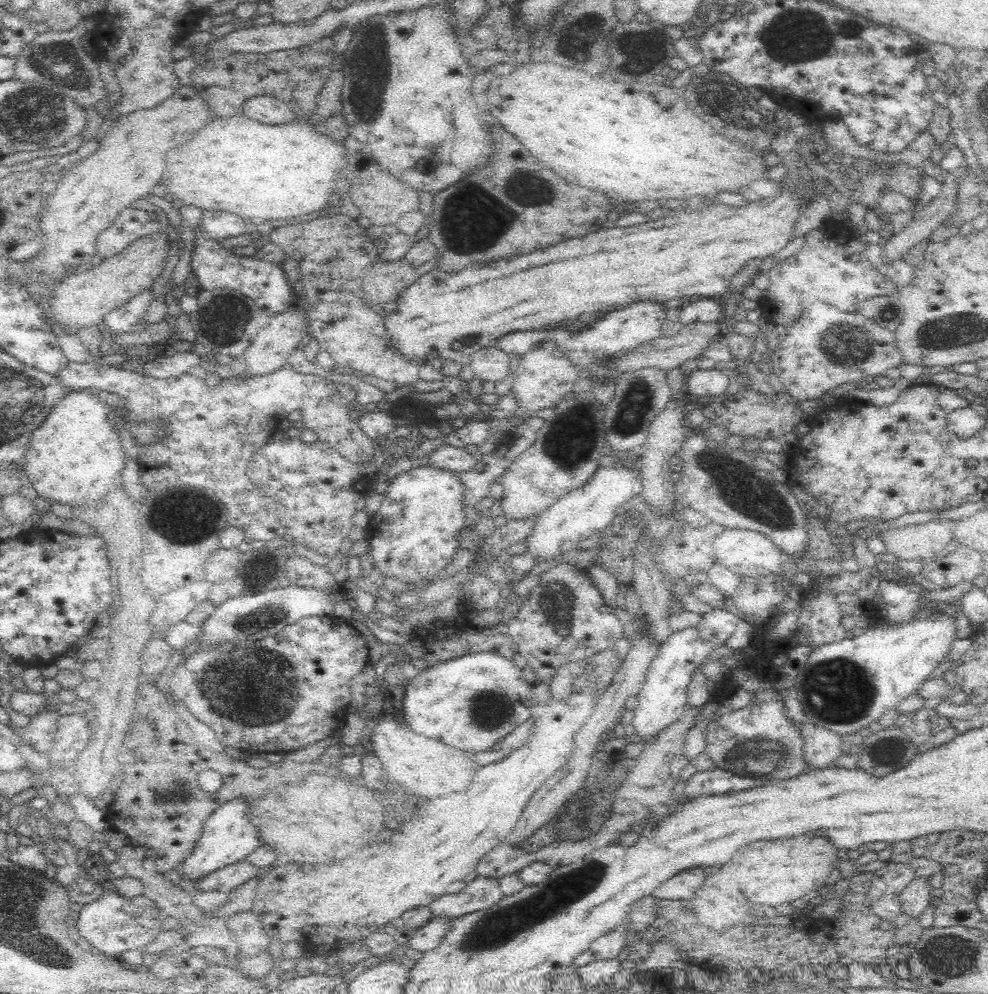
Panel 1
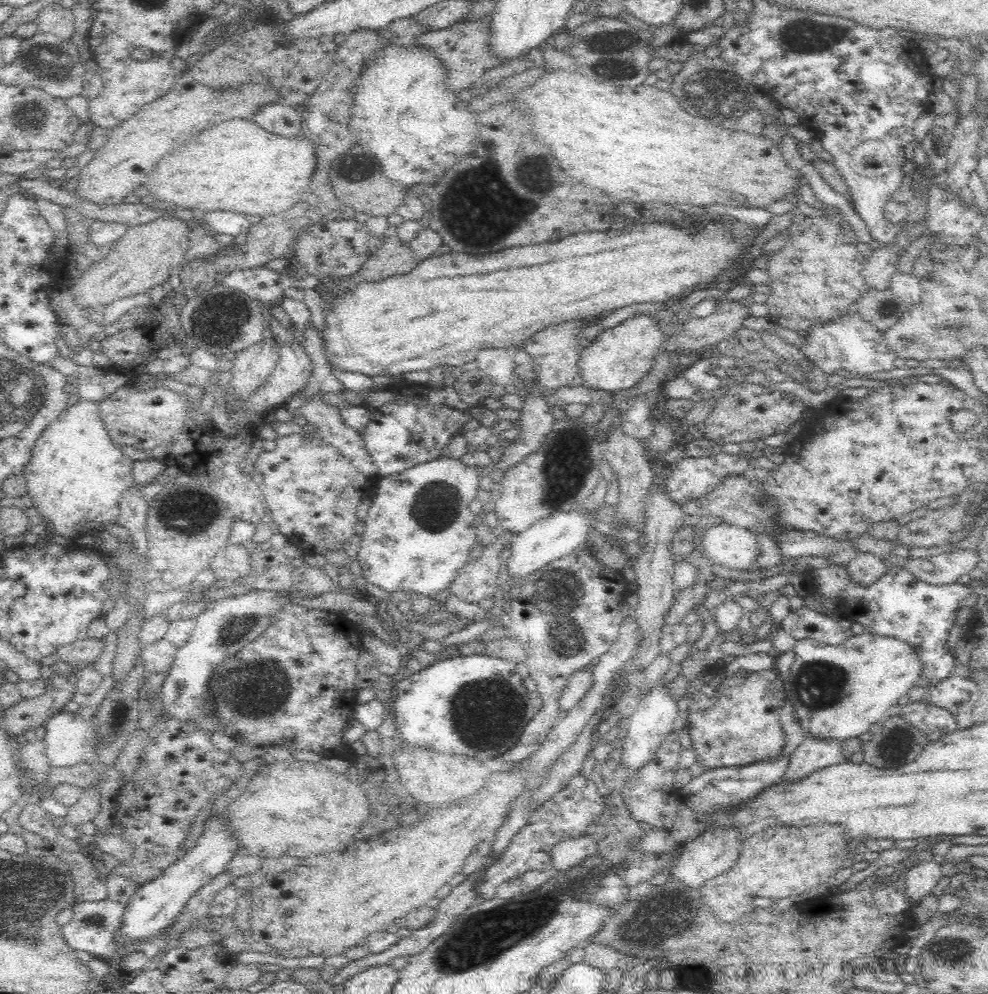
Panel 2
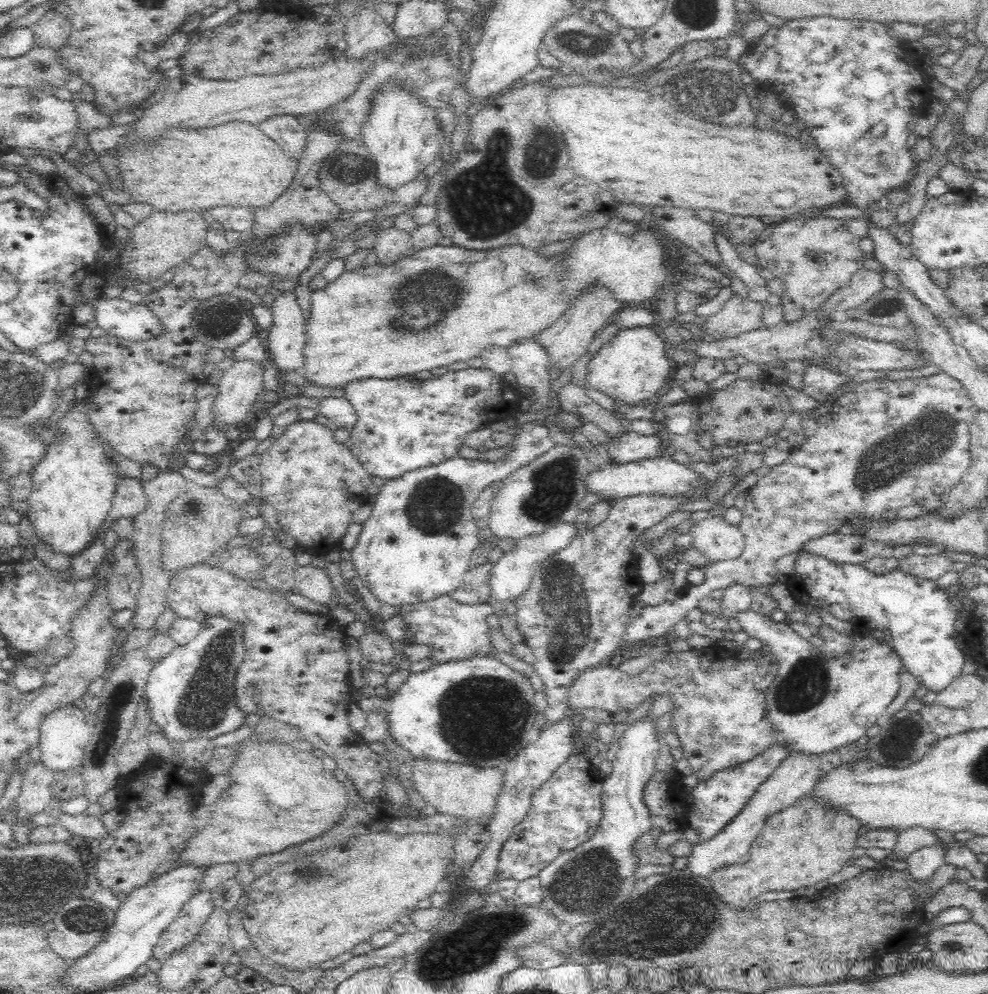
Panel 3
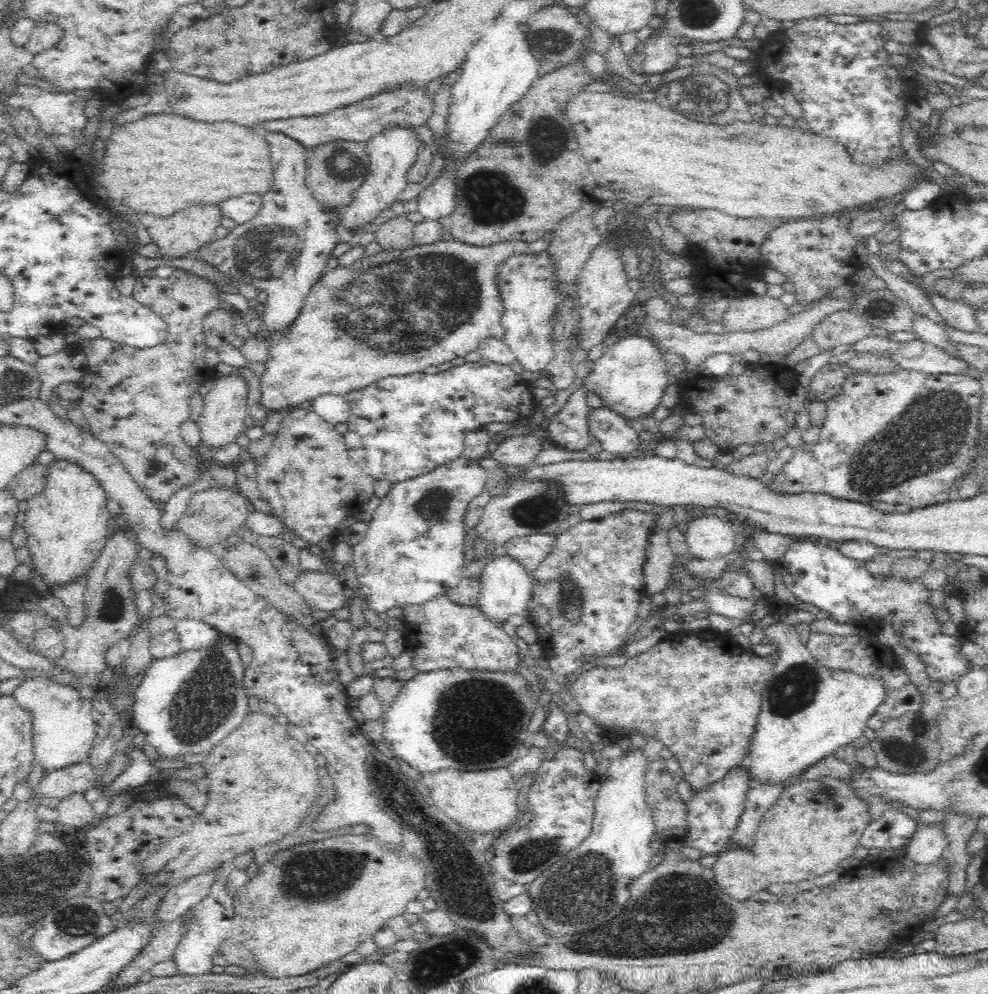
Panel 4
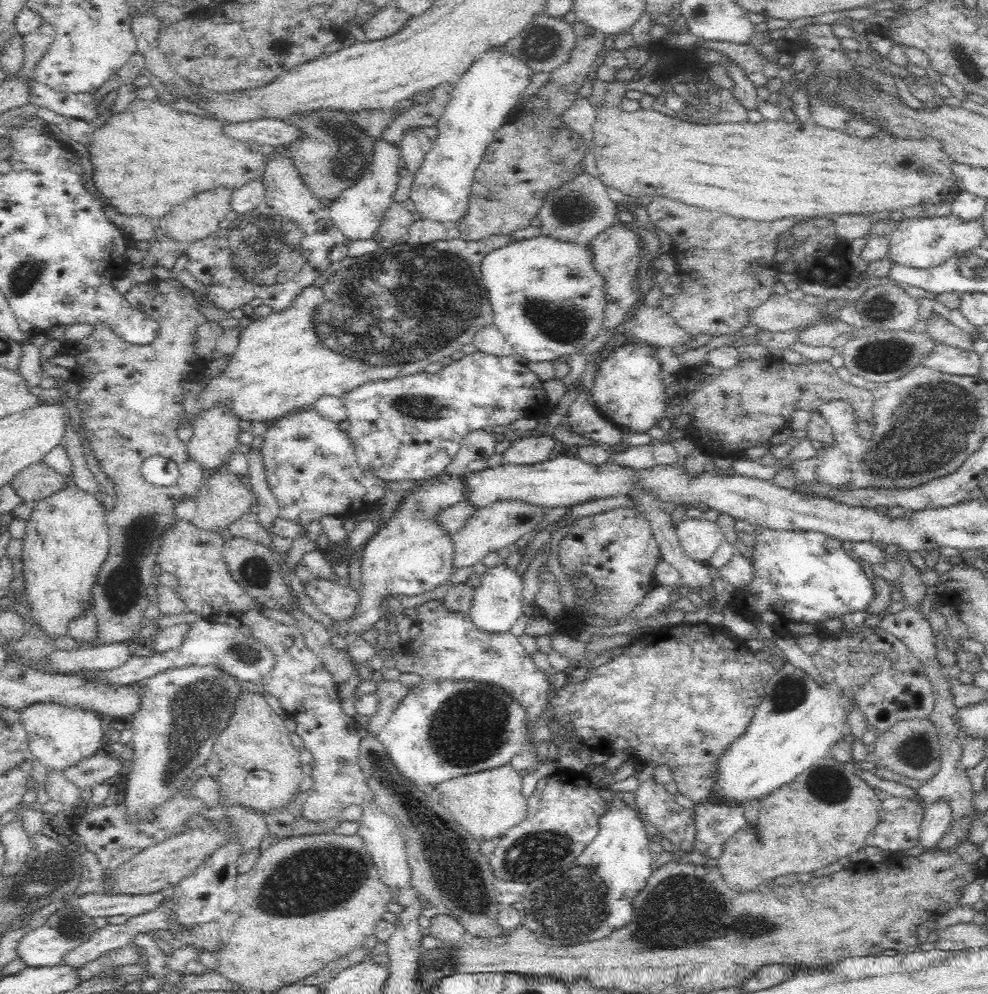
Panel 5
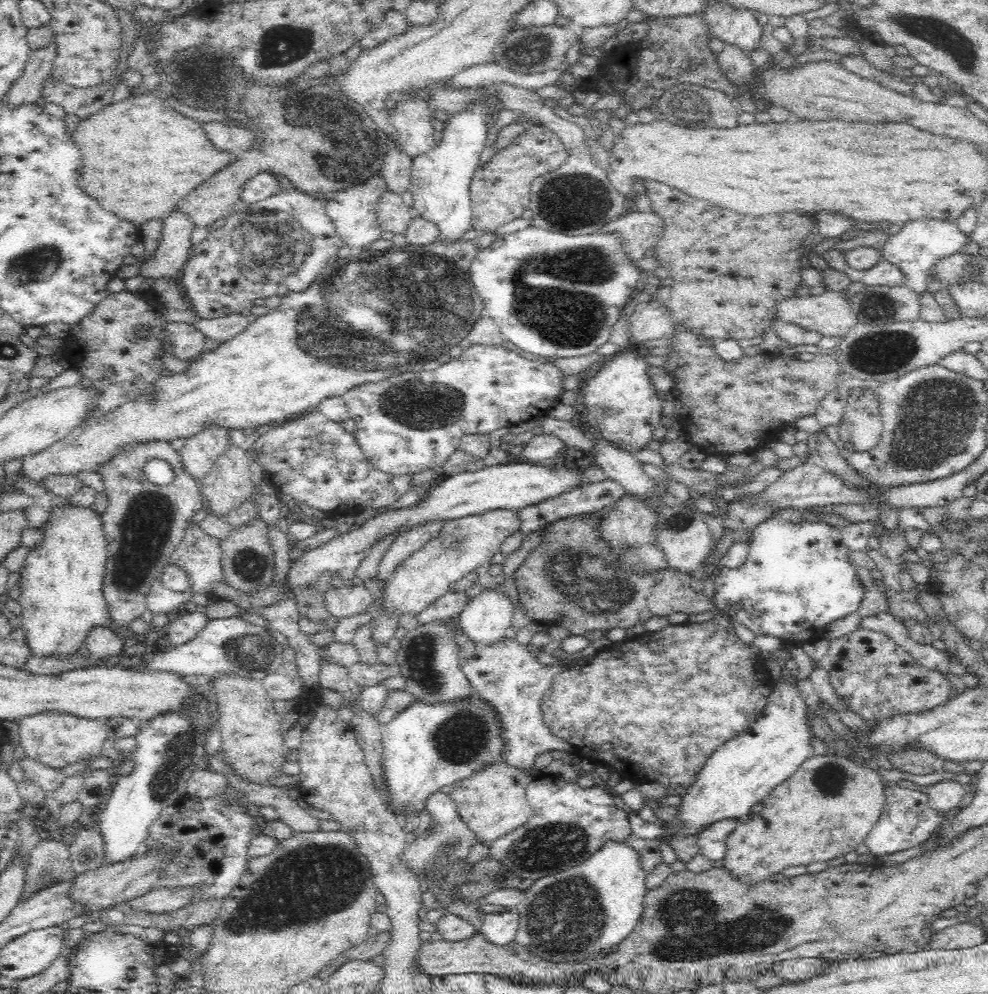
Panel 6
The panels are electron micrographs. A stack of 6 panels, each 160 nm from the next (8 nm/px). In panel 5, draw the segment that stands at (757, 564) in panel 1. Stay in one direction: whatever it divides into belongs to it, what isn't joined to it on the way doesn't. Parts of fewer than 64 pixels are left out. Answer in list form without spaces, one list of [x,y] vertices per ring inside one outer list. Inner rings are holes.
[[[684,516],[675,526],[682,551],[694,561],[708,563],[723,541],[724,534],[718,523],[699,518]]]

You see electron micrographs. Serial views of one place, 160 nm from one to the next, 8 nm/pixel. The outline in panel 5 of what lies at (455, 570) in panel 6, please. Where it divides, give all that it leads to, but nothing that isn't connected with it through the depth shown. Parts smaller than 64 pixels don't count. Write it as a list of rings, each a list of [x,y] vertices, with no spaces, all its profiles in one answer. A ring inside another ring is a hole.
[[[502,500],[488,504],[484,508],[476,509],[470,520],[454,533],[451,538],[454,542],[454,567],[456,570],[470,567],[490,552],[497,552],[515,544],[525,534],[536,532],[536,526],[544,522],[544,506],[528,504],[521,500]]]

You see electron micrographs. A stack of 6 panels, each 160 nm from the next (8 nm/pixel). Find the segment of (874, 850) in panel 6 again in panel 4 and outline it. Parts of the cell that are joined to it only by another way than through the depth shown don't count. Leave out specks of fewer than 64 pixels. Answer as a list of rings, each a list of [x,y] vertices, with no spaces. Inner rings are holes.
[[[888,809],[864,829],[859,844],[864,848],[888,850],[909,842],[915,834],[916,822],[902,811]]]

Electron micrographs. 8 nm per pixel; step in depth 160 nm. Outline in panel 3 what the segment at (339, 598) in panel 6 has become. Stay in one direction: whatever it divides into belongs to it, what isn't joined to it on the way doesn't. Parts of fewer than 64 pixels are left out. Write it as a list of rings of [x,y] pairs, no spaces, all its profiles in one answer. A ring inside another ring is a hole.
[[[298,566],[294,572],[295,591],[298,594],[310,598],[316,604],[327,604],[332,600],[332,592],[335,590],[331,584],[329,574],[320,568],[312,566]]]

